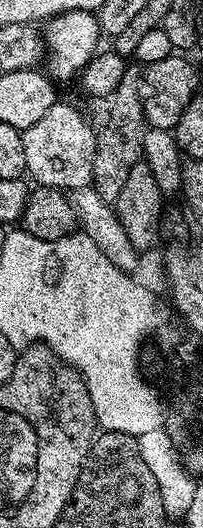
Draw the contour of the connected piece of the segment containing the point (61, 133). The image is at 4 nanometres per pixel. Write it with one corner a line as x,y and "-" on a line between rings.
57,103
36,123
22,130
26,173
47,189
73,191
87,188
92,182
92,167
96,155
96,129
82,118
78,109

